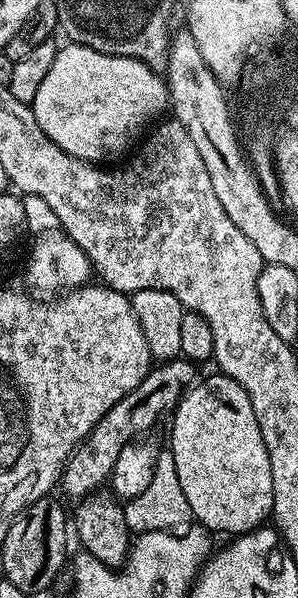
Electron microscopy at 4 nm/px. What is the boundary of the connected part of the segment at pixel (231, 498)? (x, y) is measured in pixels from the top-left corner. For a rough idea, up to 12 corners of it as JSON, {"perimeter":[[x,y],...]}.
{"perimeter":[[215,372],[179,399],[169,453],[192,519],[272,517],[269,452],[245,388]]}

